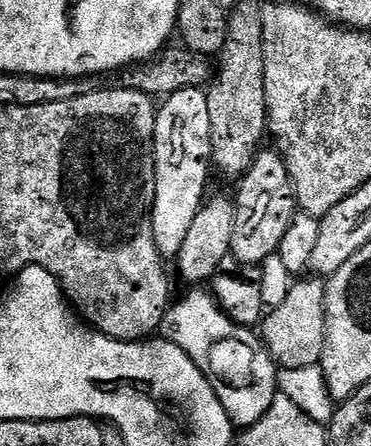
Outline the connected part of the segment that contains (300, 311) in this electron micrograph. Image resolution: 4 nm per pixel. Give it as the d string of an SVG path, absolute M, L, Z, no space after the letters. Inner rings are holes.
M306 276L295 281L284 304L273 307L265 315L260 334L270 349L270 355L281 369L300 369L317 366L326 347L326 282L318 276ZM302 279L303 282L302 282Z

